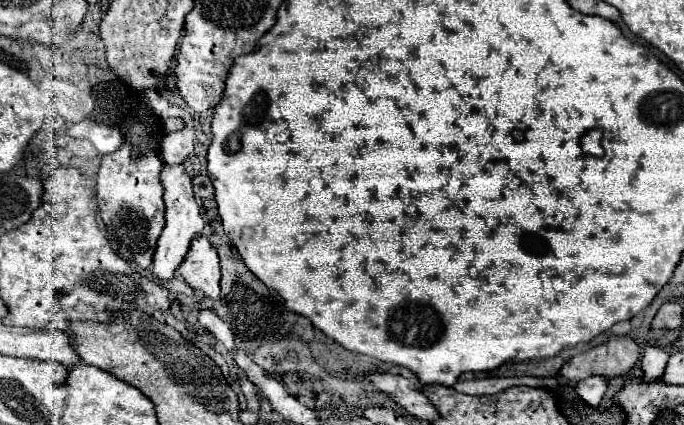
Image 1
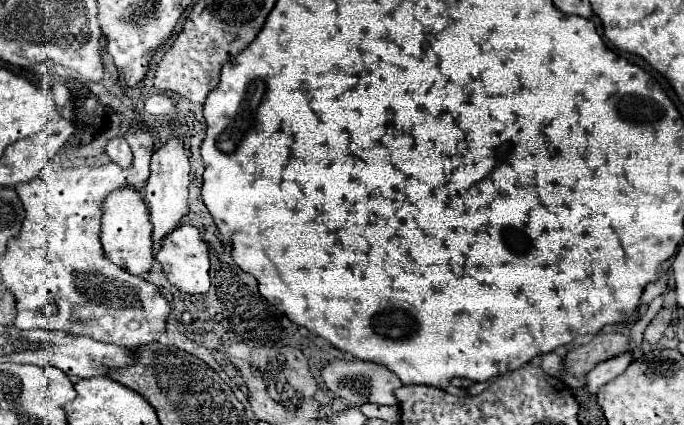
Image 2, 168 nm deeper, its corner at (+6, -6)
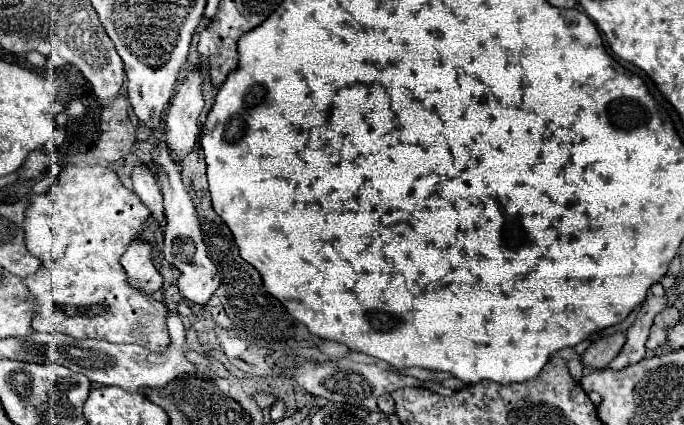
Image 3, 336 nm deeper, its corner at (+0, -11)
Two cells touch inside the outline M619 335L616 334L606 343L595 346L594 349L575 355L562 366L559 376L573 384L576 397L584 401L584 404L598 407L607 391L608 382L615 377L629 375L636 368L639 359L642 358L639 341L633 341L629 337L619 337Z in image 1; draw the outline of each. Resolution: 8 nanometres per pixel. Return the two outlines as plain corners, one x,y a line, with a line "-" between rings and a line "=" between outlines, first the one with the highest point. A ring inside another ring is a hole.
619,335
572,357
562,366
559,376
574,385
593,376
603,377
609,382
615,377
629,375
642,358
642,349
639,341
=
593,376
588,377
584,381
579,381
573,386
576,397
584,401
584,404
591,407
598,407
602,397
604,397
605,391
607,391
607,385
608,381
604,380
603,377

